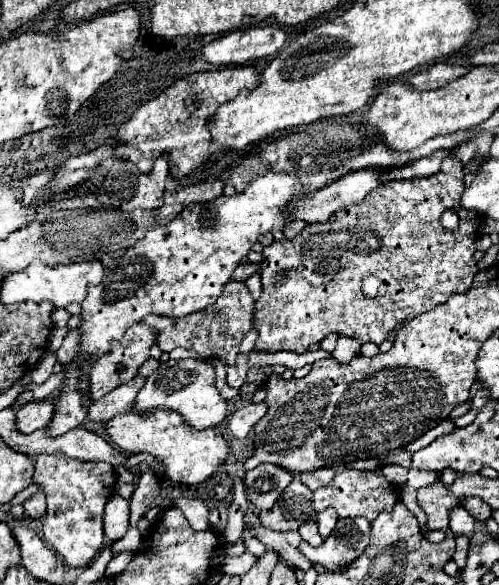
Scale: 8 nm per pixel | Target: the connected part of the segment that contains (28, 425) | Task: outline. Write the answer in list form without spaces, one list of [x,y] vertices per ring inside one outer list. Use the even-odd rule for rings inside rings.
[[[50,401],[26,403],[16,411],[18,431],[32,433],[40,427],[48,427],[48,423],[52,421],[52,415],[54,415],[54,405]]]

